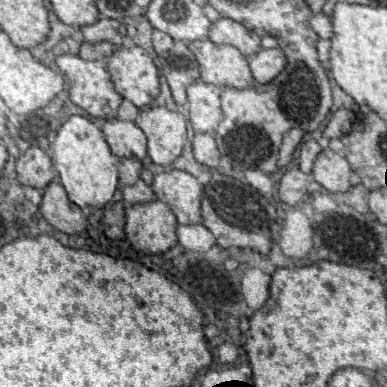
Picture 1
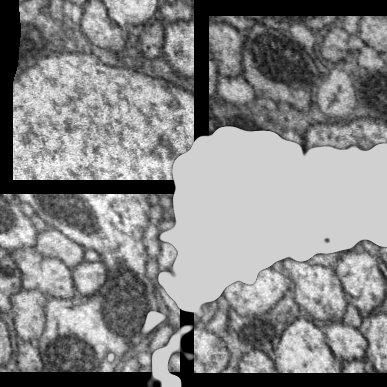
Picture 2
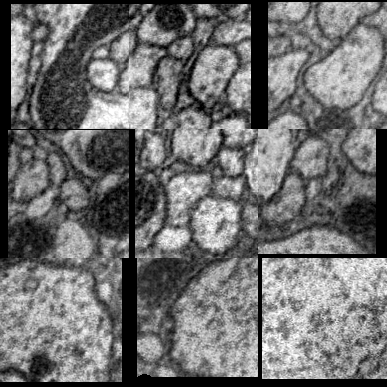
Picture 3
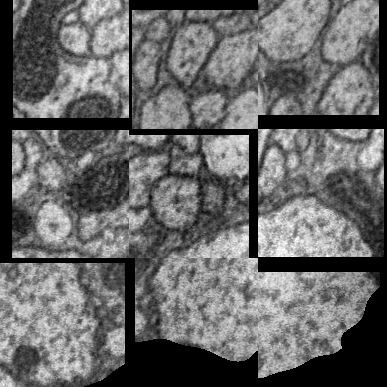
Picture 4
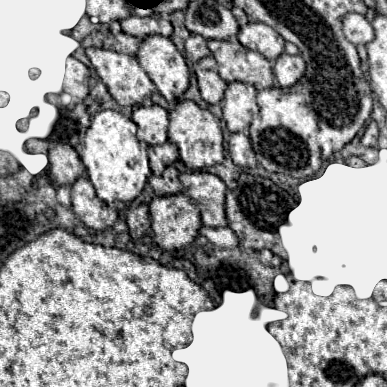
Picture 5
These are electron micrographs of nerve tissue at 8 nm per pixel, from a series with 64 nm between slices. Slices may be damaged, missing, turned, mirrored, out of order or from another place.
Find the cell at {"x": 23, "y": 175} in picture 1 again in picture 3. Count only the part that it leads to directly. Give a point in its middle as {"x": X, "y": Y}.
{"x": 309, "y": 160}

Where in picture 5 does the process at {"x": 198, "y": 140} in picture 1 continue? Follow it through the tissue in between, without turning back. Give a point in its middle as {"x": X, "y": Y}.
{"x": 241, "y": 152}

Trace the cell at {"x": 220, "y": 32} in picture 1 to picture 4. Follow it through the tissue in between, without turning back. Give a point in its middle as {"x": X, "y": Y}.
{"x": 105, "y": 3}

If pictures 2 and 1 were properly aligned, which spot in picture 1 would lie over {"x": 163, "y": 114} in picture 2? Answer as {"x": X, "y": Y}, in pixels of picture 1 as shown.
{"x": 128, "y": 294}

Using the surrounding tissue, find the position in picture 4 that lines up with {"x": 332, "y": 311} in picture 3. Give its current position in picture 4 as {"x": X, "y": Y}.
{"x": 300, "y": 300}

